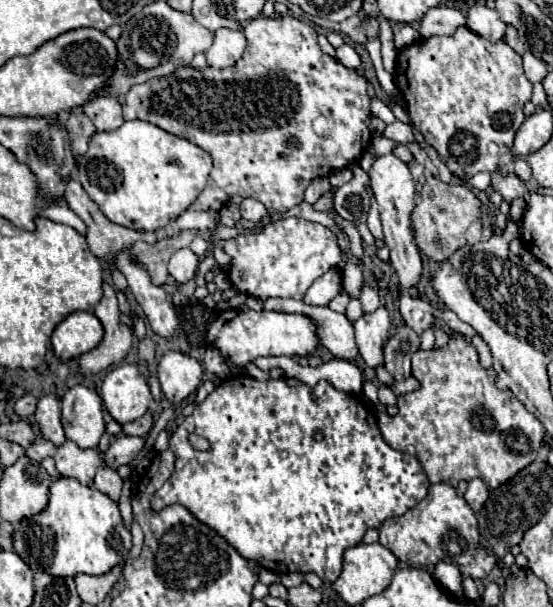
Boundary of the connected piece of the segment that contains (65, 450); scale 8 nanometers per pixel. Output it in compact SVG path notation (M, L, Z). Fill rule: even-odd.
M66 440L62 446L58 446L54 460L56 460L56 468L62 476L74 478L80 484L90 486L94 480L96 468L100 466L100 452L82 450L72 440Z

